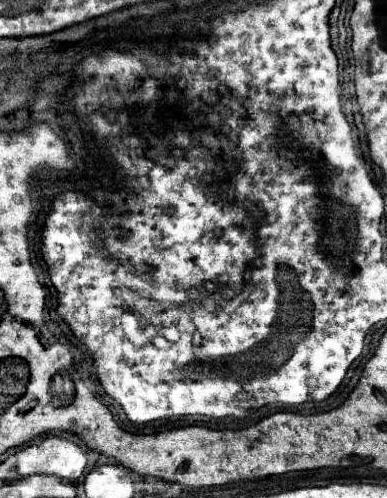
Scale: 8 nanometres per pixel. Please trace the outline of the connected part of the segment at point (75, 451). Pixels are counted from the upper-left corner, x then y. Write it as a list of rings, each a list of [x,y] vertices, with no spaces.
[[[47,437],[37,445],[29,445],[13,457],[13,481],[29,475],[53,475],[65,481],[77,481],[85,473],[85,451],[63,437]]]

